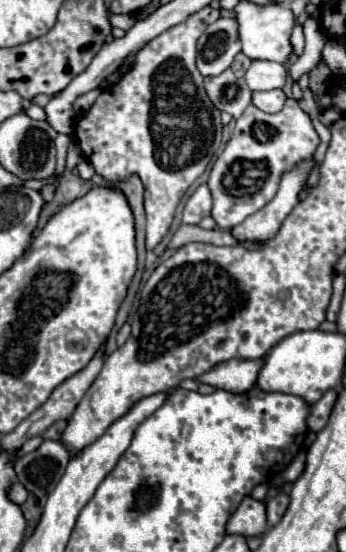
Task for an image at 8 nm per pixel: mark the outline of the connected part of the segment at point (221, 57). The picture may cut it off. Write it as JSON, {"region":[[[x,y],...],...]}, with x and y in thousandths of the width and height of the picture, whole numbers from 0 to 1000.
{"region":[[[636,31],[572,71],[566,118],[590,139],[636,136],[636,129],[665,121],[688,92],[694,92],[694,67],[682,34]]]}

